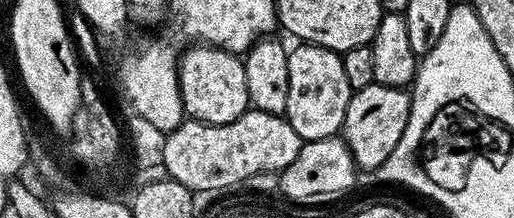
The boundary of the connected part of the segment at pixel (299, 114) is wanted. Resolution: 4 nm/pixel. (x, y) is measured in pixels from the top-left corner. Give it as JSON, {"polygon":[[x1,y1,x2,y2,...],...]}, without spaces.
{"polygon":[[297,42,288,53,290,65,290,97,286,97,288,124,302,141,325,139,343,128,346,109,350,105,352,86,346,81,341,52,308,42]]}

